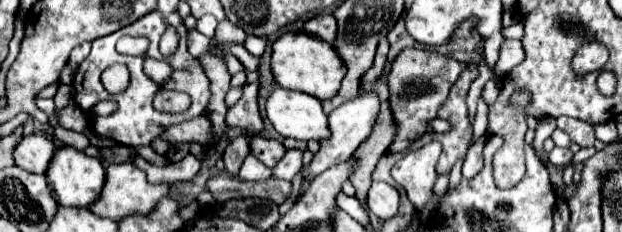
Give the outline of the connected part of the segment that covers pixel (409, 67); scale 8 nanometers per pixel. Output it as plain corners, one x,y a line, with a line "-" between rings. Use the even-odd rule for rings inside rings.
405,49
399,53
389,73
389,91
391,91
389,101
391,101
391,111
397,123
397,135
389,147
391,153
409,149
409,145
417,137
421,137
427,131
433,131
429,127
429,121
437,117
437,111
441,103
447,99
451,85
457,81
457,77
461,75
465,67
467,63
455,61
451,57
445,57
429,49

